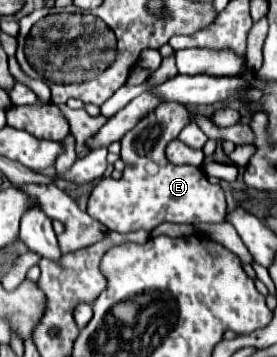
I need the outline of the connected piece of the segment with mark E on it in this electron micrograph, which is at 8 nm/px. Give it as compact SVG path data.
M162 103L158 105L152 113L148 113L134 129L130 129L124 137L122 137L122 161L124 161L124 171L122 171L122 179L100 179L98 185L92 189L92 195L88 199L88 213L98 219L102 225L106 225L110 231L118 231L118 233L130 233L130 231L138 231L144 229L148 233L152 233L154 227L158 227L160 223L168 221L168 223L188 223L188 225L196 225L196 223L224 223L226 221L226 199L224 199L224 191L220 185L212 185L206 179L206 173L201 167L191 165L174 165L166 159L166 145L178 137L178 133L182 131L182 127L186 123L190 123L190 115L188 109L184 105L176 105L176 103Z

